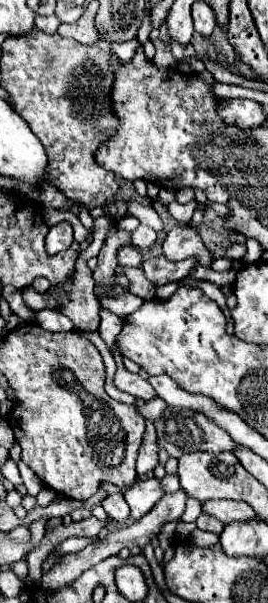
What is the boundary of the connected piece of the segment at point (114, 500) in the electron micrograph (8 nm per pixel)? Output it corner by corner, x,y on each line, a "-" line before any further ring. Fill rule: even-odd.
122,492
110,494
110,496
102,502
102,508
106,510
106,514
108,514
112,520
118,520
118,522
124,522
124,520
130,516
130,508
128,508

